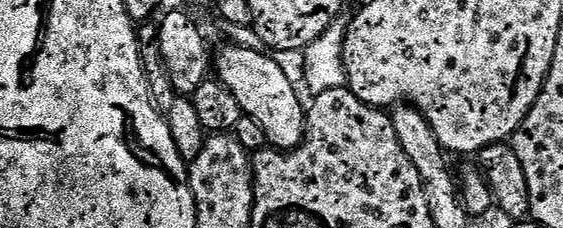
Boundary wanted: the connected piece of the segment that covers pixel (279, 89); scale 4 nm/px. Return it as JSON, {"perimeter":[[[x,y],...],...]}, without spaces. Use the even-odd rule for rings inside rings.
{"perimeter":[[[226,48],[222,52],[222,57],[216,60],[216,76],[222,81],[232,94],[236,94],[236,100],[240,102],[243,113],[250,116],[266,131],[266,136],[271,140],[273,147],[278,150],[289,150],[298,147],[306,138],[306,112],[302,100],[298,97],[299,89],[288,80],[288,74],[281,63],[273,60],[273,55],[265,51],[257,52],[254,48]]]}

